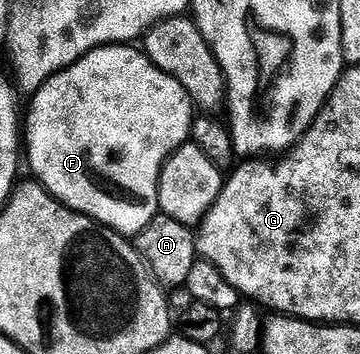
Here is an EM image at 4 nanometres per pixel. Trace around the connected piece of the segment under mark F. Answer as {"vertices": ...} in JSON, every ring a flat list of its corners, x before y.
{"vertices":[[129,44,101,46,98,50,84,54,73,66,51,76,32,95,33,103,27,106,27,129,23,134,23,142,27,147,27,166,29,162,30,168,33,169,32,177,36,181,40,182,54,198,58,198,64,206,71,207,78,214,86,214,88,218,93,218,102,226,108,226,110,230,126,236,136,236,139,232,143,232,143,228,147,228,147,224,151,224,151,220,159,213,161,169,165,166,165,161,180,146,190,141,195,117,193,100,183,88,183,84,179,84,179,80,175,80,167,72,160,70,140,49,133,49,137,48]]}

